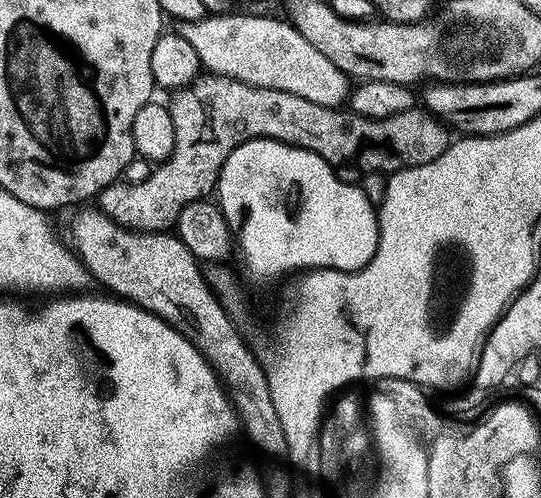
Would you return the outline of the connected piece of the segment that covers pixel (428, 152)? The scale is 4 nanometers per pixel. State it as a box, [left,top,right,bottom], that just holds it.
[96,74,452,232]

